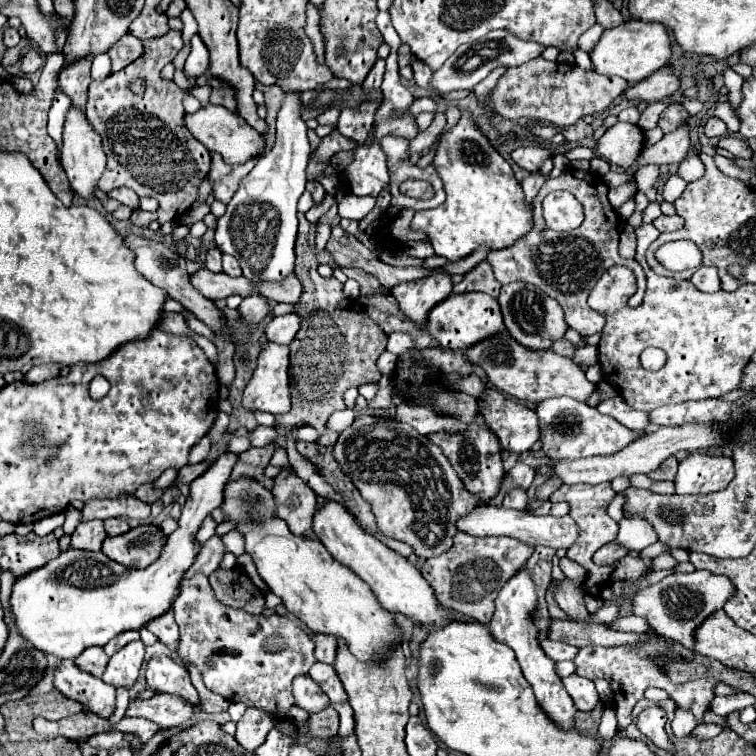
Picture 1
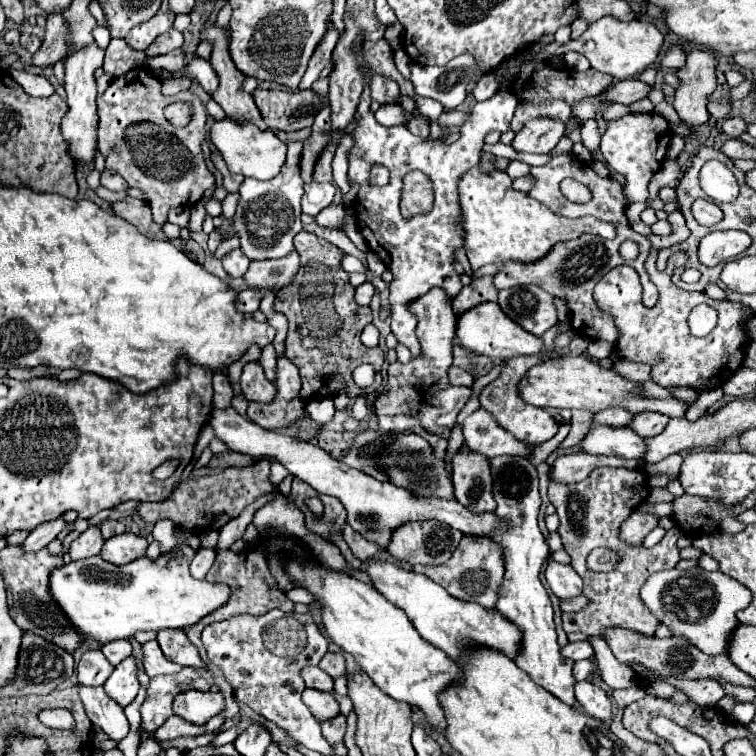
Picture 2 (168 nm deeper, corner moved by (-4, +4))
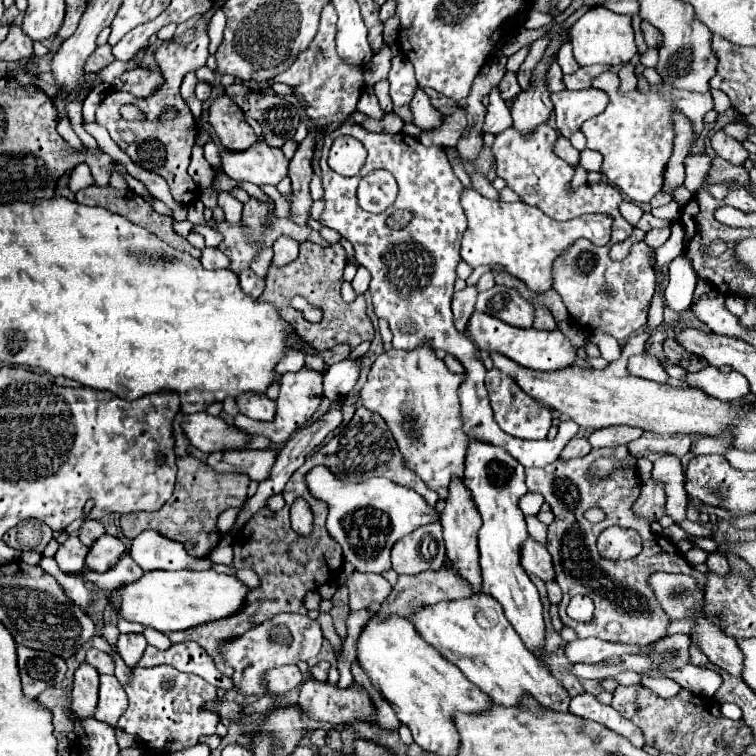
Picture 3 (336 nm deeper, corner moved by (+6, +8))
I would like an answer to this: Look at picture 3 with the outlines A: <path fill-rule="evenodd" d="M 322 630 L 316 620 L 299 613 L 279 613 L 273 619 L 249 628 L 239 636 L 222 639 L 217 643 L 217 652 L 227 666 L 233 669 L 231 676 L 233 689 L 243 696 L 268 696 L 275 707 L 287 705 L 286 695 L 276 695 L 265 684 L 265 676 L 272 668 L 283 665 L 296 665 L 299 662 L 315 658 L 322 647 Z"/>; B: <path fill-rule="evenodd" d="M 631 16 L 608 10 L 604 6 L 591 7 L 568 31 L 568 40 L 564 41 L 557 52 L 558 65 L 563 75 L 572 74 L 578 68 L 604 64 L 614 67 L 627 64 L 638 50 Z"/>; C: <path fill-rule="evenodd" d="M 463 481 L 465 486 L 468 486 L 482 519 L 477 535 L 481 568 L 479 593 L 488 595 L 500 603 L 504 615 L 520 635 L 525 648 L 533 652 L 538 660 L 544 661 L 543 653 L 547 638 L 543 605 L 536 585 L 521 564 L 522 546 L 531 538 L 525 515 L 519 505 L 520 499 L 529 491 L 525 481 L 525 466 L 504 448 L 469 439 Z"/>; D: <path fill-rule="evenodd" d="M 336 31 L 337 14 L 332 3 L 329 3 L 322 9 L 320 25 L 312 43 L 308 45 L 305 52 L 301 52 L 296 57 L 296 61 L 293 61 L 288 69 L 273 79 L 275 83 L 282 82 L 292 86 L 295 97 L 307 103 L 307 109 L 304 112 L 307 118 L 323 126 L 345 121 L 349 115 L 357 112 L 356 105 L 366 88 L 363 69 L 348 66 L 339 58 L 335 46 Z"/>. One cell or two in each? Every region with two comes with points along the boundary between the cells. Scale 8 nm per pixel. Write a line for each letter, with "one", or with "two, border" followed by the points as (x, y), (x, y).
A: one
B: two, border (568, 39), (572, 46), (573, 57), (581, 66)
C: one
D: one

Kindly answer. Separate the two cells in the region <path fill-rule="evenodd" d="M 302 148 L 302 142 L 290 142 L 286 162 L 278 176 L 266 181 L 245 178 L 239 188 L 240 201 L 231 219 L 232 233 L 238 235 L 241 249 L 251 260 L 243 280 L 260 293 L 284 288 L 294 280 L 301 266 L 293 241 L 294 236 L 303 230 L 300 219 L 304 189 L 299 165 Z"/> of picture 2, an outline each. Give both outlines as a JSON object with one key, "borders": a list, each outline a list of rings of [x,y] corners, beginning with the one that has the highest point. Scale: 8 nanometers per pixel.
{"borders":[[[[302,142],[287,144],[287,158],[278,176],[261,181],[245,178],[240,185],[240,201],[231,219],[232,233],[240,238],[241,249],[251,261],[284,258],[295,250],[294,236],[303,230],[301,198],[304,193],[300,171]]],[[[295,249],[284,258],[251,261],[243,280],[260,293],[277,291],[294,280],[300,266],[300,255]]]]}

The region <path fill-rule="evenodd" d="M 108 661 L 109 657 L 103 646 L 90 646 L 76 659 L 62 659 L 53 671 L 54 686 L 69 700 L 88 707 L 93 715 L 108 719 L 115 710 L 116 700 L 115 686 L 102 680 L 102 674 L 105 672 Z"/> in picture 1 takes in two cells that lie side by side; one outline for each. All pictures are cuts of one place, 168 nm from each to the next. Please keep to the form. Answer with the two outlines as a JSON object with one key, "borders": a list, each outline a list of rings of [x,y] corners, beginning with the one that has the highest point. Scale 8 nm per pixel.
{"borders":[[[[90,646],[75,659],[78,667],[89,674],[102,677],[109,661],[103,646]]],[[[62,659],[54,668],[54,686],[63,696],[85,705],[93,715],[108,719],[114,712],[116,689],[102,677],[78,667],[75,659]]]]}

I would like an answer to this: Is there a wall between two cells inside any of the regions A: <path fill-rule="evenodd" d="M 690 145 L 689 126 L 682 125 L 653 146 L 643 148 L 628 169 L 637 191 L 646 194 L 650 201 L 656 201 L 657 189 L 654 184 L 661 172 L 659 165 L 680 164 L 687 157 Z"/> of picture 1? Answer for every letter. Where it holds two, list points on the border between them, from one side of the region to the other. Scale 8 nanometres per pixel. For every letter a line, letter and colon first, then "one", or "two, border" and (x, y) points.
A: two, border (658, 165), (650, 163), (640, 166), (632, 176)

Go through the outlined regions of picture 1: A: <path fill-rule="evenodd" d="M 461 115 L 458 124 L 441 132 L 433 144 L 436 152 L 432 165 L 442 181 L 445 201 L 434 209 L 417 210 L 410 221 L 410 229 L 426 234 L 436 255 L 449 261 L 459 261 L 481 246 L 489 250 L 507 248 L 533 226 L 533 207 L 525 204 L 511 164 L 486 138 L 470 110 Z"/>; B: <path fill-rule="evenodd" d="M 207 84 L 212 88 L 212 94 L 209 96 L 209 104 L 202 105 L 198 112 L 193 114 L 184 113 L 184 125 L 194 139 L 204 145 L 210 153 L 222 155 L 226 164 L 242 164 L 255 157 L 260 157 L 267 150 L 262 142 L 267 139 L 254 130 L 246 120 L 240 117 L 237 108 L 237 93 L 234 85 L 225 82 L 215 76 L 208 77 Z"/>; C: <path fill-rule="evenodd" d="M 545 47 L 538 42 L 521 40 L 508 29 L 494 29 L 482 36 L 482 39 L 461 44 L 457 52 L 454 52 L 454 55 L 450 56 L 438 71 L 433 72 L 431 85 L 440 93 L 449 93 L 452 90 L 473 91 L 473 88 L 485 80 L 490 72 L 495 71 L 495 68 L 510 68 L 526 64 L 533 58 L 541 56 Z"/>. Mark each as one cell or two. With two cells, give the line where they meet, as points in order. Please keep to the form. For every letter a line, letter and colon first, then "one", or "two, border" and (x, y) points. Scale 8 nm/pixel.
A: one
B: two, border (209, 103), (219, 104), (237, 113)
C: one

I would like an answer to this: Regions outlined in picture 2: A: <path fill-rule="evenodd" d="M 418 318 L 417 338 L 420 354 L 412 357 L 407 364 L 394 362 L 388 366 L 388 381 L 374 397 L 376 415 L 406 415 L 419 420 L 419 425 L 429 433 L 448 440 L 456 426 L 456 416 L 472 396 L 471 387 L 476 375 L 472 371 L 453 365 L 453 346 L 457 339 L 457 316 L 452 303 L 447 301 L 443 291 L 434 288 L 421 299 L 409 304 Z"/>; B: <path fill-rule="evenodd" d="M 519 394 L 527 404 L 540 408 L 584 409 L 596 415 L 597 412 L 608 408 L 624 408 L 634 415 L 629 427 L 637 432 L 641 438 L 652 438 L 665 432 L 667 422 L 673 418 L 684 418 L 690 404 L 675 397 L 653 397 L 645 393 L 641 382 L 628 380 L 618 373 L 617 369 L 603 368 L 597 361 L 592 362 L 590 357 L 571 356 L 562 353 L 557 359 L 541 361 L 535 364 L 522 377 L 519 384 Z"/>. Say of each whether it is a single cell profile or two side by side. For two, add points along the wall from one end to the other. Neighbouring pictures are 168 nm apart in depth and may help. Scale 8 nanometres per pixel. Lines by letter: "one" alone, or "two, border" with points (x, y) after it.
A: two, border (453, 365), (448, 370), (449, 381), (454, 385), (470, 387)
B: two, border (634, 415), (642, 411), (655, 411), (669, 418)

